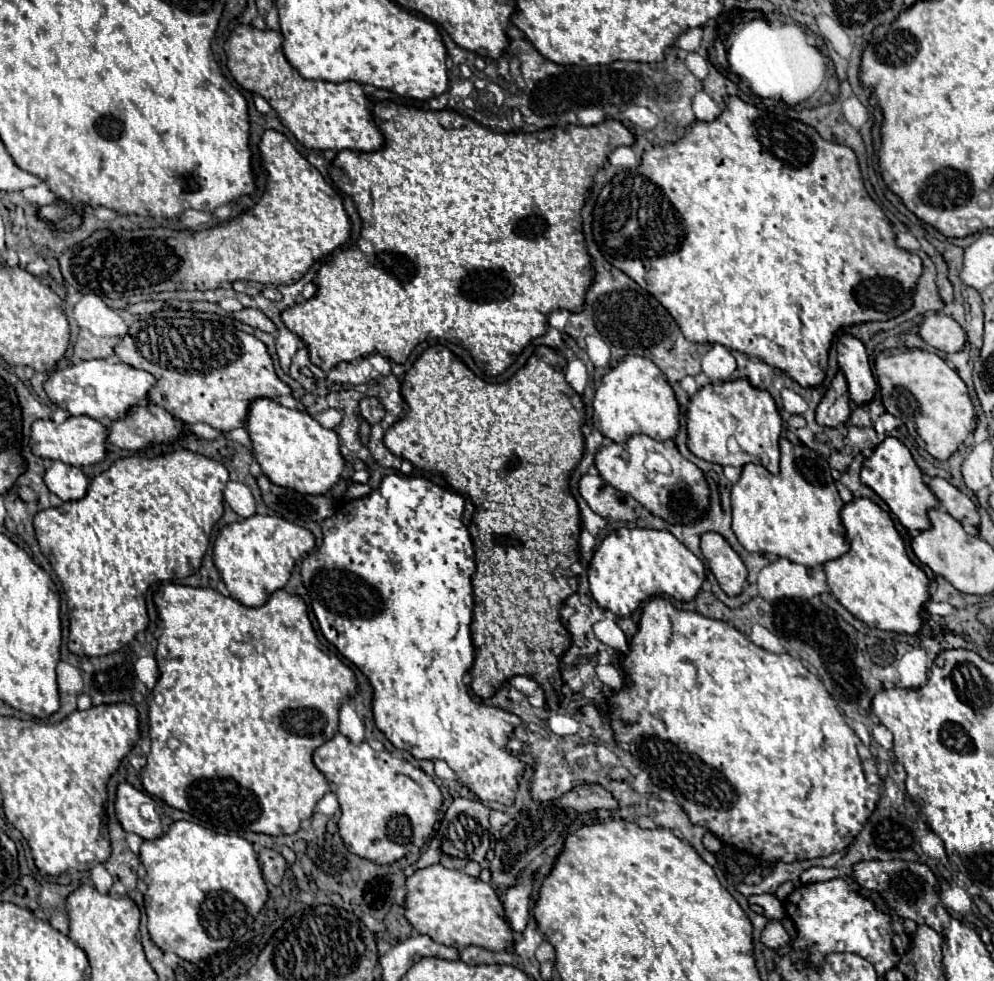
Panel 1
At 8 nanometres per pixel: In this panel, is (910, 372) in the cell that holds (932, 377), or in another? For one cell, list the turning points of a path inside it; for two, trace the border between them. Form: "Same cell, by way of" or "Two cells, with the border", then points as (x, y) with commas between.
Same cell, by way of (921, 375)

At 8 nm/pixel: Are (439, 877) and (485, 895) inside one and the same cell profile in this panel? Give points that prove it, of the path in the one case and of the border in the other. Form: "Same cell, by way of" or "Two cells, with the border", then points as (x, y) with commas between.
Same cell, by way of (464, 886)

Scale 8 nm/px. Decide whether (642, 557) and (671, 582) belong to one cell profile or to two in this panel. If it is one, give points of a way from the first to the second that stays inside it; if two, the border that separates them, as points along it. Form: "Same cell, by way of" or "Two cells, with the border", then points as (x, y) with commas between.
Same cell, by way of (670, 582)

